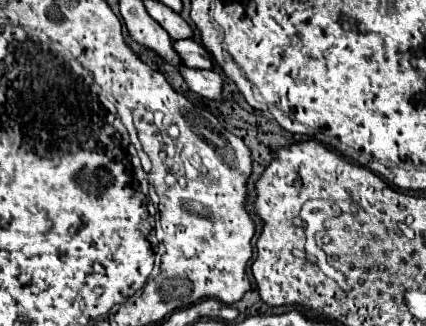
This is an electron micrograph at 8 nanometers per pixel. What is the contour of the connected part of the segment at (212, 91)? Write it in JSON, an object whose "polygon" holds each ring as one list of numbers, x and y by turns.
{"polygon":[[182,66,180,72,182,72,182,76,188,82,192,92,196,92,204,98,216,100,216,102,222,100,222,76,218,72,214,72,214,70,194,70,194,68,186,68,186,66]]}

